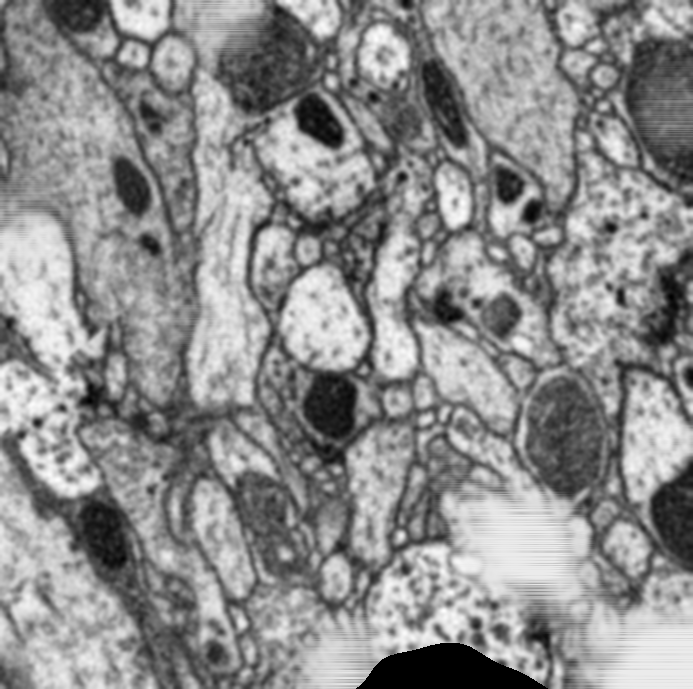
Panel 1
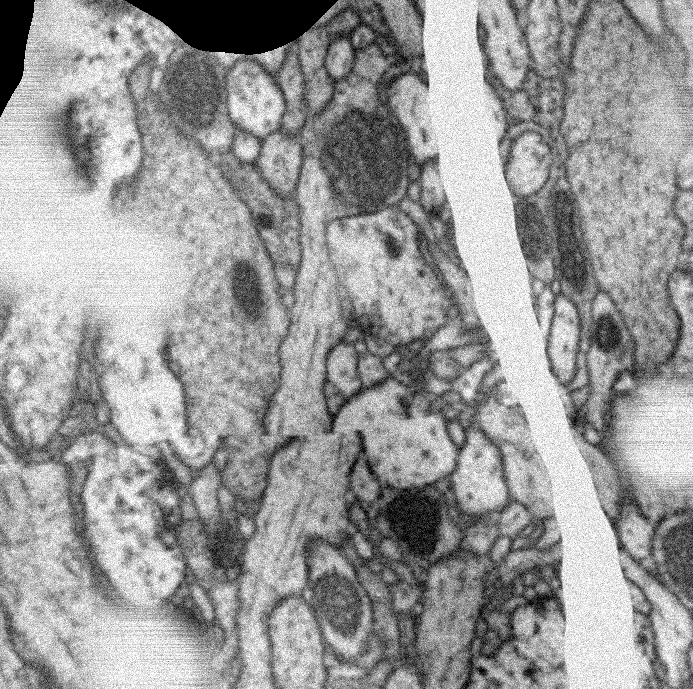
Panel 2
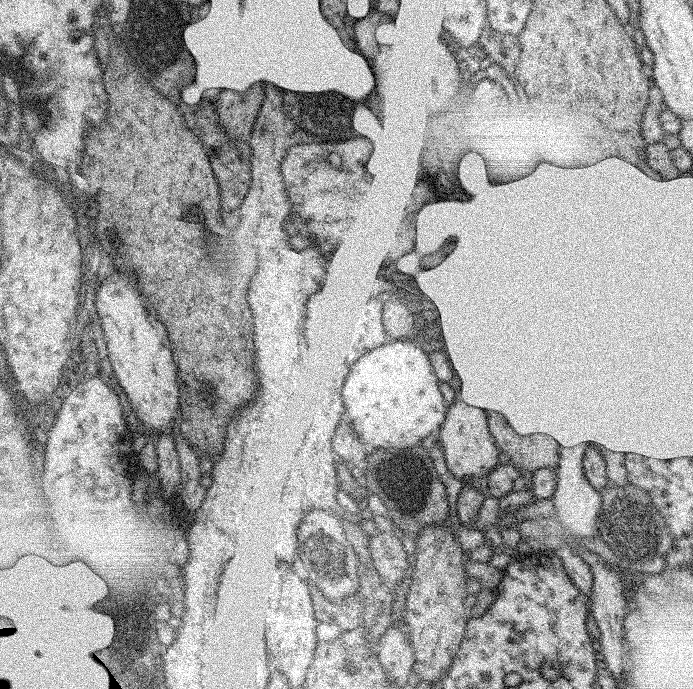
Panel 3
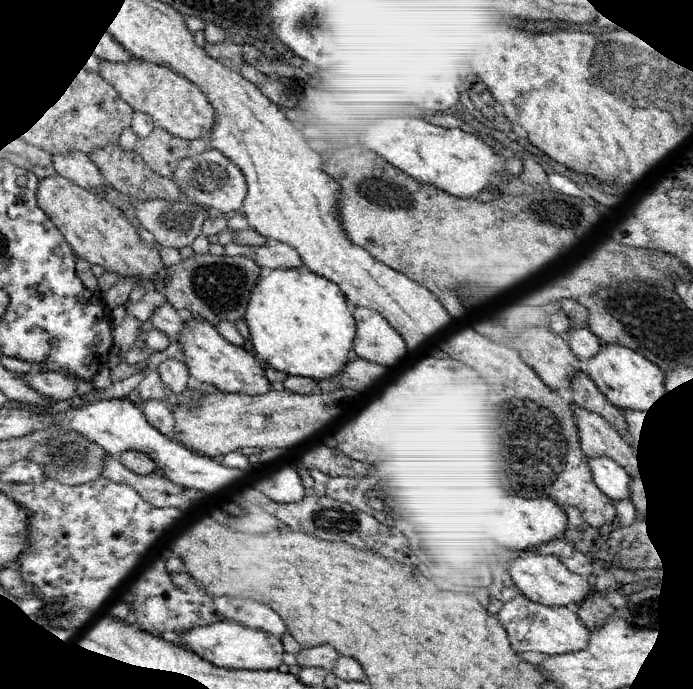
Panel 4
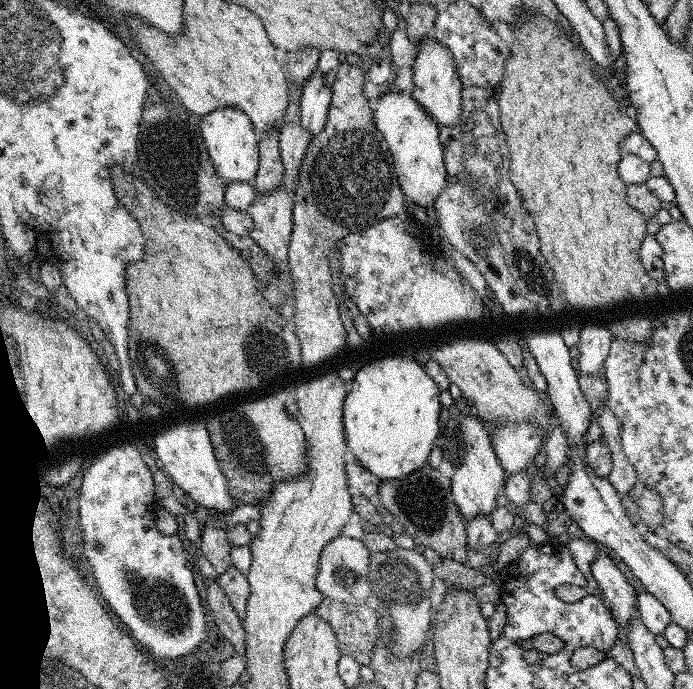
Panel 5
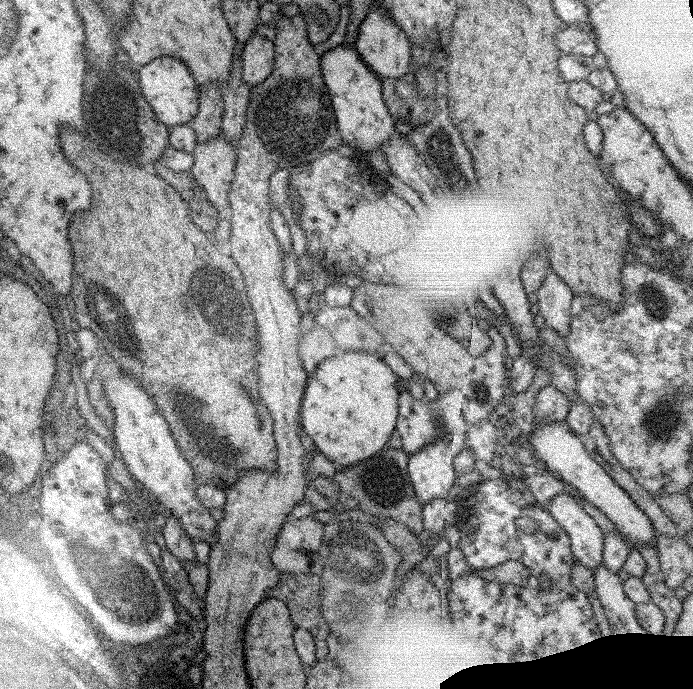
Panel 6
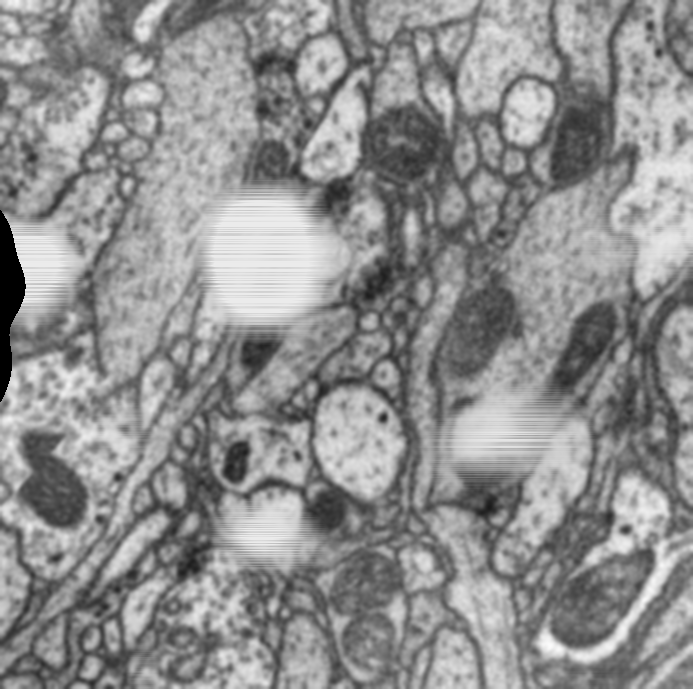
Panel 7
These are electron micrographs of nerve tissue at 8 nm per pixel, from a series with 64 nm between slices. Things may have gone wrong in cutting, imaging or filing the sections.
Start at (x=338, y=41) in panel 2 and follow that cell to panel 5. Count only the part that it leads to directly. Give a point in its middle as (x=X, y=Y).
(x=315, y=95)

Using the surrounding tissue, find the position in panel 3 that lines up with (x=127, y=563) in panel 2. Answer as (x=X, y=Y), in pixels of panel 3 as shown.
(x=85, y=510)

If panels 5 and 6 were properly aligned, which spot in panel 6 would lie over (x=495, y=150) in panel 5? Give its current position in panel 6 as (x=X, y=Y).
(x=437, y=90)

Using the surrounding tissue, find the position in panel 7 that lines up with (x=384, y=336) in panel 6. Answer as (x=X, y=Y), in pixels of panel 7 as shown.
(x=324, y=362)

